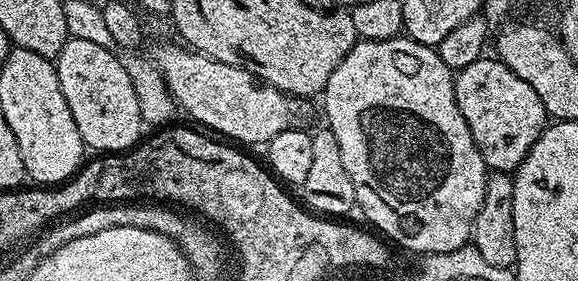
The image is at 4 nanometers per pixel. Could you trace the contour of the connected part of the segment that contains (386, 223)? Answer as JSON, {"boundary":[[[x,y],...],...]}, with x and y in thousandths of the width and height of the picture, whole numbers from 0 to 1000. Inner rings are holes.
{"boundary":[[[701,128],[671,142],[630,135],[614,153],[607,178],[604,167],[592,192],[588,228],[581,228],[581,256],[574,256],[574,270],[567,270],[567,299],[554,338],[554,359],[557,359],[559,384],[564,388],[562,445],[576,484],[581,484],[581,505],[588,527],[588,569],[593,573],[595,601],[602,612],[602,637],[609,641],[618,744],[626,744],[628,769],[642,790],[638,801],[656,836],[666,840],[676,865],[690,861],[702,890],[718,890],[723,911],[775,900],[808,872],[820,829],[820,786],[830,754],[830,726],[837,726],[844,598],[830,555],[830,527],[824,527],[824,498],[817,498],[817,470],[810,470],[810,427],[803,427],[803,409],[796,402],[796,370],[789,370],[787,253],[779,249],[775,228],[768,228],[768,214],[761,214],[753,167],[735,164]]]}

